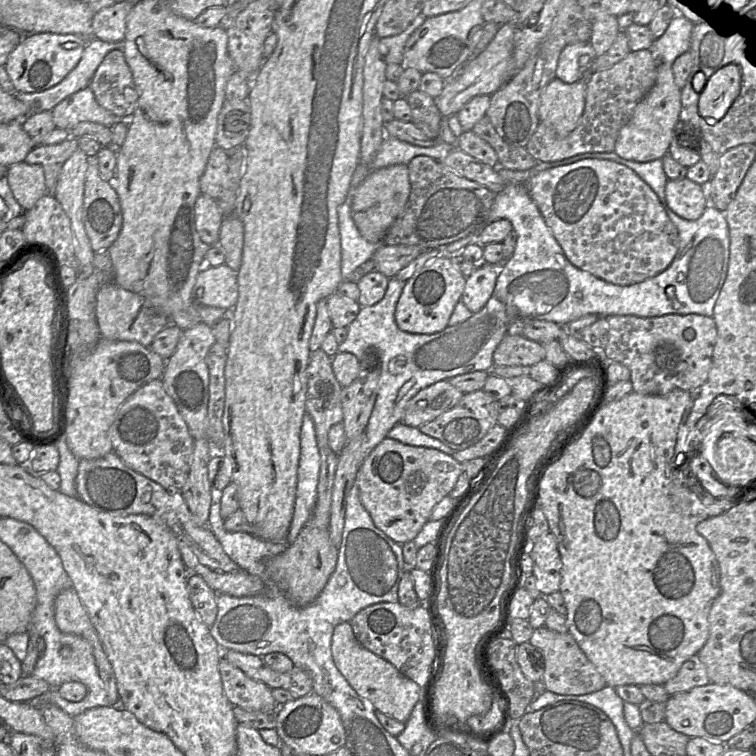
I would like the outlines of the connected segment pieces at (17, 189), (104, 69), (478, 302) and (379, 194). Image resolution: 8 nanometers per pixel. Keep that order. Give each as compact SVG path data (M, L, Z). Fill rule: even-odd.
M15 163L8 167L5 176L14 199L24 211L30 210L41 197L48 194L41 165Z
M122 48L114 49L105 56L89 87L102 107L122 119L132 117L138 91Z
M481 263L466 278L461 301L474 314L491 297L499 274L497 266Z
M407 165L381 168L369 175L356 188L351 204L351 216L359 234L369 243L380 244L387 231L402 212L409 196Z

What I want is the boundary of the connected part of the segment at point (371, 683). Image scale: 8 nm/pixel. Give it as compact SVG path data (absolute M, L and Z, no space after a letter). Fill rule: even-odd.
M350 622L335 627L331 651L337 669L361 697L389 717L404 724L408 721L420 699L421 687L400 673L390 662L364 648L357 640Z

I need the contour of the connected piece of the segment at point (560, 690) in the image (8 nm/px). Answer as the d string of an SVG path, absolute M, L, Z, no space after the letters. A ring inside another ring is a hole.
M543 626L534 629L529 642L543 655L542 683L547 691L560 695L583 695L596 692L606 686L602 675L589 661L569 632L559 633Z

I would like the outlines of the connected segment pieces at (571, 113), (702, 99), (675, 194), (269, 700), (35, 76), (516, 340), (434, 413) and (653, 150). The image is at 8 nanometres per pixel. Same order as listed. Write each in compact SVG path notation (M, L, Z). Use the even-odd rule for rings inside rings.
M554 78L540 97L538 107L539 121L555 130L560 137L566 137L577 127L583 114L585 91L585 80L580 79L575 83L565 84Z
M726 65L707 81L699 95L698 110L703 118L720 120L729 110L741 89L741 71Z
M686 177L667 181L665 199L669 208L677 216L690 221L699 219L708 205L705 186Z
M223 657L219 659L218 670L224 694L233 706L247 711L276 712L279 705L265 684L247 677Z
M38 32L24 35L4 63L16 92L39 92L62 81L80 61L87 40L75 34Z
M506 334L493 353L493 362L494 366L533 366L545 357L543 344Z
M449 380L436 382L420 390L408 401L401 423L418 428L433 421L457 405L463 394Z
M658 64L655 84L635 107L630 120L620 130L613 152L620 158L634 162L662 159L668 152L674 127L679 120L680 90L674 82L671 65Z

